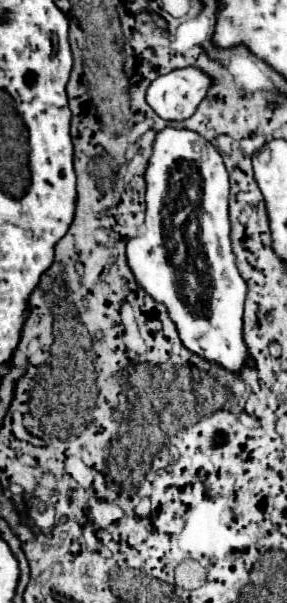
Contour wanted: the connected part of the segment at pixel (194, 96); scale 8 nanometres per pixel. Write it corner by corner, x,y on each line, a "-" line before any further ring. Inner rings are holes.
198,68
172,70
158,76
146,90
148,106
168,122
190,118
208,94
210,78

